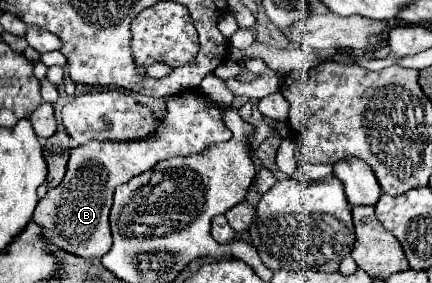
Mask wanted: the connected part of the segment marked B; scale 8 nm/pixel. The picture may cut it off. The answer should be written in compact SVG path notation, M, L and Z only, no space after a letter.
M183 92L169 96L167 100L167 116L163 118L155 136L137 142L91 140L71 150L67 174L57 188L49 190L39 200L33 214L33 222L41 226L41 236L45 234L47 242L81 258L101 258L113 244L109 210L113 204L115 186L129 182L133 176L145 172L161 160L171 156L189 156L231 138L231 130L225 128L221 120L221 108L207 102L203 96Z

